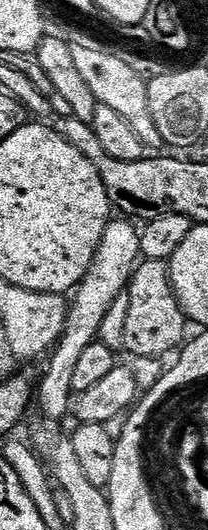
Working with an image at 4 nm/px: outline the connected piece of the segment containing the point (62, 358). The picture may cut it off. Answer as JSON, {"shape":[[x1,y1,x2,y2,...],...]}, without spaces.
{"shape":[[112,218,107,221,105,234,97,246,95,261,87,272,87,277,79,283,73,299,67,310,67,325,63,327,63,335,50,355,47,374,43,382,37,386,37,400,43,404,43,412,51,420,59,420,67,411,73,408,73,370,77,370,77,362,81,354,90,344,99,339,101,322,105,322,105,314,113,306,117,297,124,295,131,275,135,272,137,261,140,259,139,234,140,229,134,228,132,221,127,218]]}

